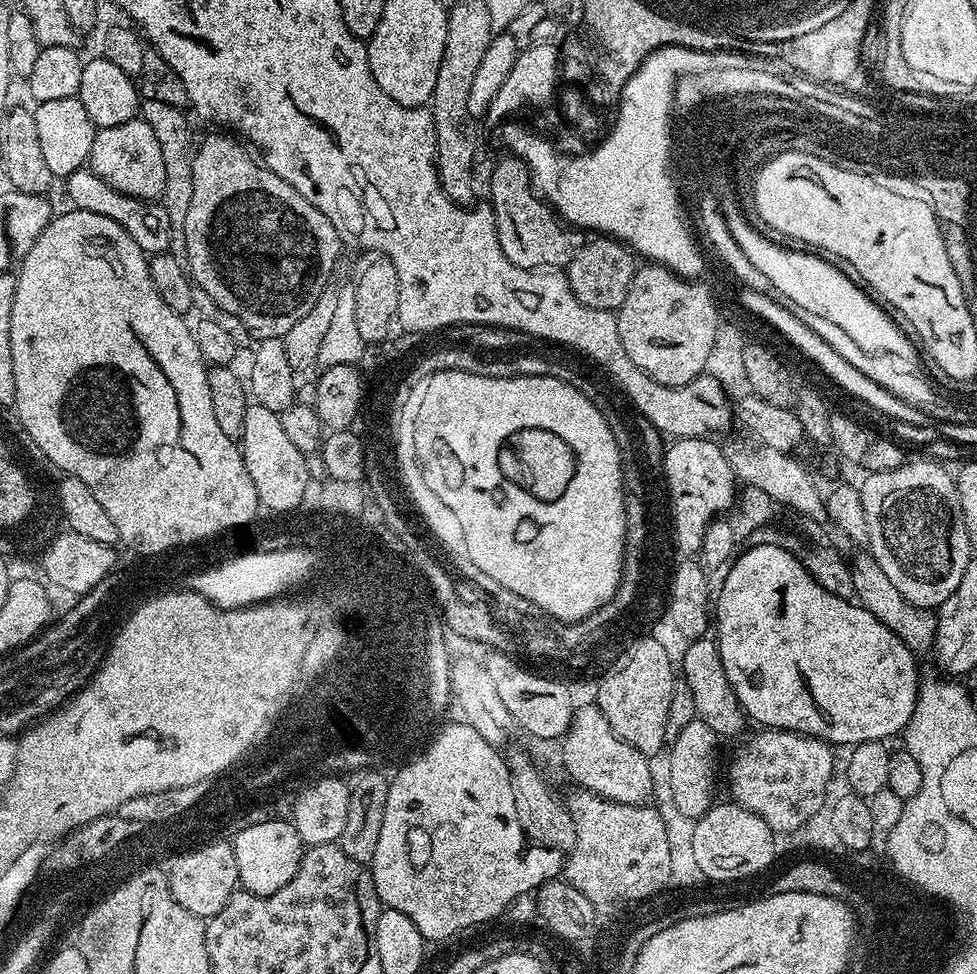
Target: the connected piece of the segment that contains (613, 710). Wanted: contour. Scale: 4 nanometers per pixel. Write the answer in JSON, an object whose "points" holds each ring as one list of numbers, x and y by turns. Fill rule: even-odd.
{"points":[[652,636,635,640,631,641,622,659,601,682,594,702,602,710,602,714,606,714,610,730,614,730,614,734,618,734,622,742,626,742,642,755,652,758,655,757,655,752,663,753,666,748,670,694,674,683,674,660,668,657,662,641,655,640]]}

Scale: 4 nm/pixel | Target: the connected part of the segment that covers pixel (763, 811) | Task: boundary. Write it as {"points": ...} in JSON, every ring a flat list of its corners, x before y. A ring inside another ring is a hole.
{"points":[[760,730,757,736,749,738,745,744,736,748,732,756,732,765,728,768,728,788,732,791,731,799,741,804,746,810,758,814,775,833,797,833,808,819,825,807,824,795,828,792,828,783,832,780,833,745,815,740,812,736,799,736,796,732,779,730]]}

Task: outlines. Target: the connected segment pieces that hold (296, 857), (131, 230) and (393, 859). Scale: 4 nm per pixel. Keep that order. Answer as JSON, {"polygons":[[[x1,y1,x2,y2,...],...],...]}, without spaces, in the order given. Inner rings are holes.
{"polygons":[[[276,821,258,822,257,825,246,827,238,834,233,846,243,891,252,892,256,896,272,896,282,890,282,886,286,886,286,882,298,874,306,847,292,823,278,825]],[[85,166,66,178,68,196,72,199,71,207,81,212,102,214,102,218,110,218,138,242,138,246,146,254,167,252,170,246,170,217,166,214,163,203,150,200,139,200,133,196,122,194,114,190,98,174,94,174,91,167]],[[448,724,429,742,428,749,421,756,414,757,396,777,391,777,386,794,386,814,382,818,382,834,378,837,378,850,374,850,374,858,370,865,372,881,381,905,406,914,406,918,410,918,410,922,418,926,425,941,448,940,451,936,458,935,463,928,484,924,495,916,503,917,514,898,529,895,537,887,538,880,532,877,532,868,524,861,526,837,522,830,522,822,518,822,518,806,514,804,513,773,510,771,510,765,508,766,496,752,499,752,497,745,486,742,486,738,482,738,482,734,478,734,478,730,468,724]]]}

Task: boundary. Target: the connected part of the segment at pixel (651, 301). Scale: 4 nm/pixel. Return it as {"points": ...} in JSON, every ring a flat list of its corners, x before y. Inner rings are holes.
{"points":[[652,262,647,265,637,267,634,282,630,282,630,290,626,294,626,302,615,313,616,325,618,326,618,338,622,338,622,350,654,382,665,384,671,388,677,388,683,384,689,384,705,371,707,358,710,356,711,347,714,346,715,330,718,323,716,316,716,304,712,301,712,296,691,279,678,276,664,267,664,274,669,276,658,276,662,274,662,266]]}

